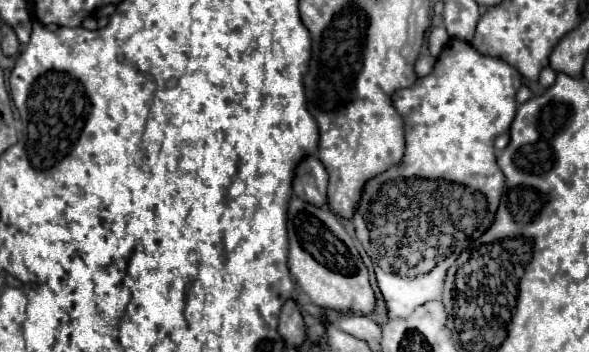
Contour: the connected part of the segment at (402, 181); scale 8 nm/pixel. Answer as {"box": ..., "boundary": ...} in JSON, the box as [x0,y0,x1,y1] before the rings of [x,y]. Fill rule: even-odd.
{"box":[353,39,521,319],"boundary":[[[451,39],[451,43],[443,49],[443,53],[437,59],[435,71],[427,77],[417,79],[417,83],[411,89],[399,89],[393,95],[393,105],[395,109],[403,115],[405,119],[405,141],[407,141],[407,149],[405,149],[405,157],[401,163],[397,163],[393,169],[377,175],[375,179],[371,179],[365,189],[363,189],[363,197],[359,203],[359,209],[353,215],[353,225],[357,231],[357,239],[361,241],[361,245],[365,247],[367,255],[373,261],[375,267],[375,275],[377,275],[377,283],[379,289],[387,301],[387,309],[389,309],[389,319],[395,317],[407,317],[411,315],[411,311],[431,299],[439,299],[441,291],[443,291],[443,283],[445,283],[445,273],[447,269],[457,261],[457,257],[475,241],[479,239],[479,235],[483,235],[483,231],[487,231],[487,227],[491,227],[491,223],[495,221],[495,213],[499,207],[499,199],[503,195],[503,183],[505,183],[505,175],[501,173],[499,165],[497,165],[497,155],[495,155],[495,139],[497,135],[509,131],[513,119],[515,119],[515,111],[517,111],[517,101],[515,95],[521,87],[521,75],[517,69],[513,69],[511,65],[507,65],[505,61],[497,59],[497,57],[487,57],[481,55],[473,45],[463,43],[459,39]]]}

